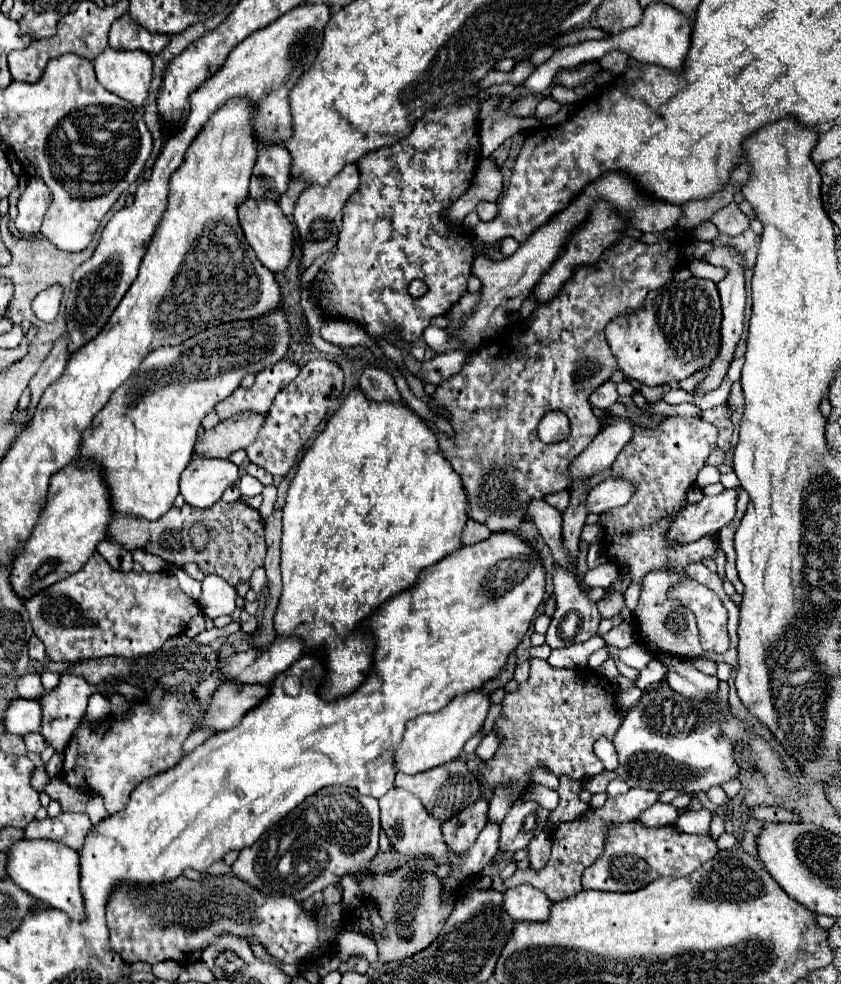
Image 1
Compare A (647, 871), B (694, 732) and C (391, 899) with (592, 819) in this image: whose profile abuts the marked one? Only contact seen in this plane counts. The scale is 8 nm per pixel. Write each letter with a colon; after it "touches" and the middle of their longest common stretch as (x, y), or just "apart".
A: touches (604, 849)
B: touches (644, 789)
C: apart

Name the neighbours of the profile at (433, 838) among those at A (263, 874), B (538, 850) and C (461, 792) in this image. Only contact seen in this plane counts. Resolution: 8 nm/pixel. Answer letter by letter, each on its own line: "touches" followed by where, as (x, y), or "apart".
A: touches (379, 813)
B: apart
C: touches (420, 801)

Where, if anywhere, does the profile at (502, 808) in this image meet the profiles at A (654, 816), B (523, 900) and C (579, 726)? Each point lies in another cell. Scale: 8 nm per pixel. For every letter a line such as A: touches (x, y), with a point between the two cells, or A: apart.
A: apart
B: apart
C: touches (507, 785)

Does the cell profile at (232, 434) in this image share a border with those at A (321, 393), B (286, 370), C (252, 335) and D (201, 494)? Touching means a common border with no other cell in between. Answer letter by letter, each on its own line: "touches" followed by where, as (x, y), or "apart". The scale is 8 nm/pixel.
A: touches (258, 433)
B: touches (242, 412)
C: touches (195, 443)
D: touches (209, 458)

